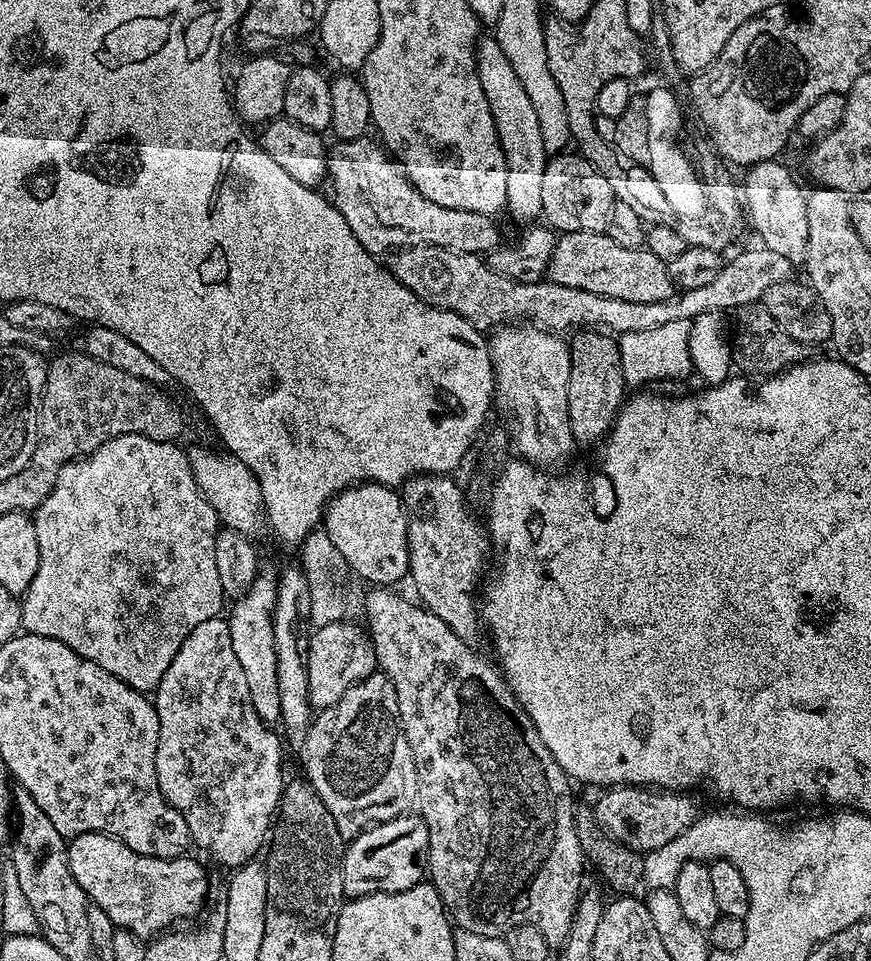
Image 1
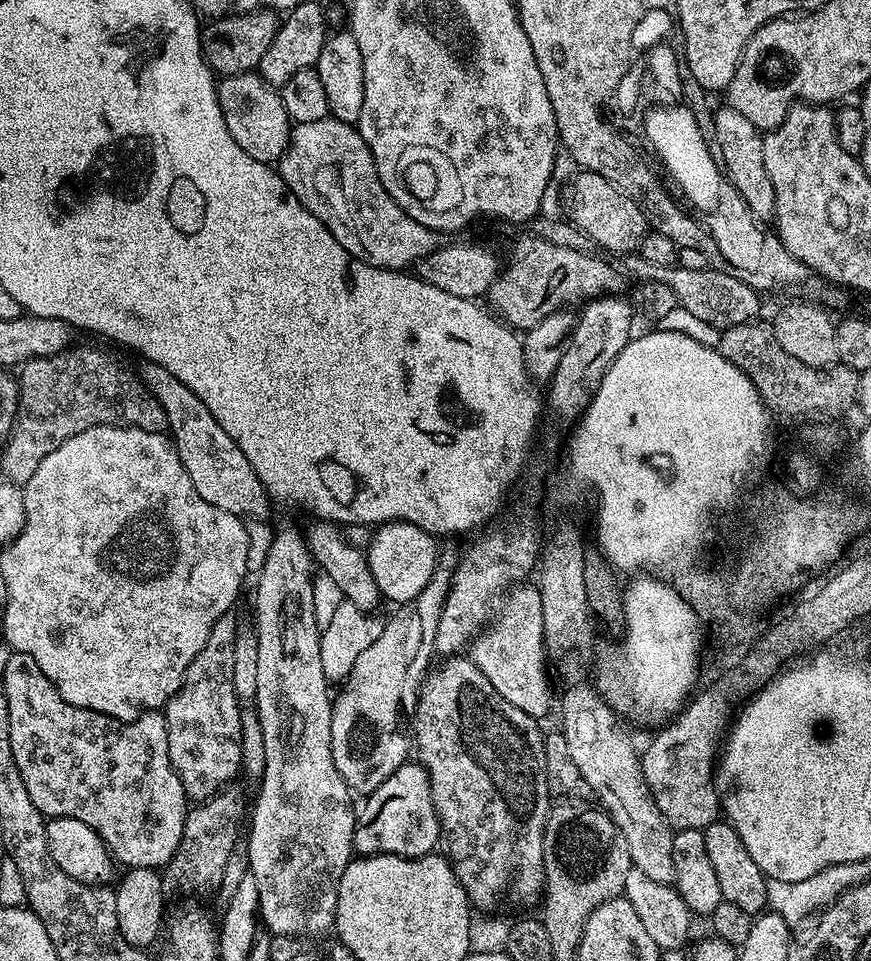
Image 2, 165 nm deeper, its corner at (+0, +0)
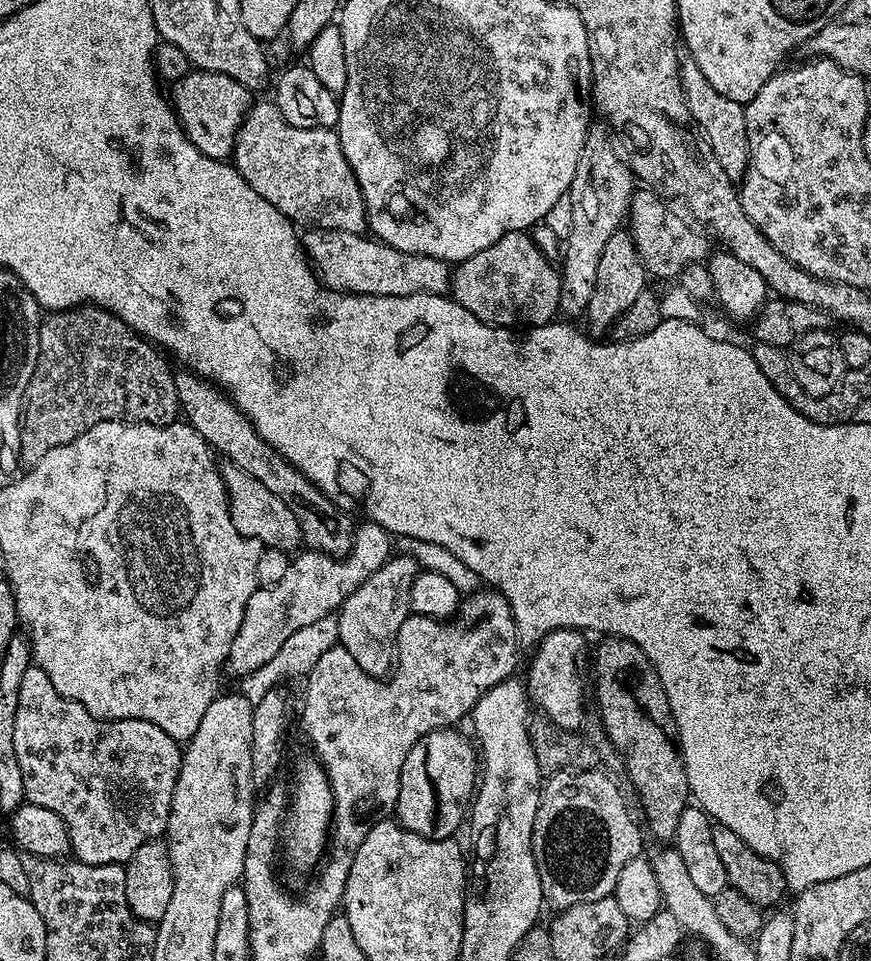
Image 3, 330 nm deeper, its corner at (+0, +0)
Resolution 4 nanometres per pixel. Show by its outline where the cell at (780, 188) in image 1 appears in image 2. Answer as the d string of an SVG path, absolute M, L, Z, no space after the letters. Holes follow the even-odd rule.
M721 106L714 112L714 138L718 138L718 150L722 150L719 163L723 175L729 185L732 183L736 187L735 195L744 200L746 206L750 206L757 220L771 221L776 211L774 182L770 182L770 174L766 174L766 158L762 158L764 137L761 129L756 128L750 118L738 114L738 110Z

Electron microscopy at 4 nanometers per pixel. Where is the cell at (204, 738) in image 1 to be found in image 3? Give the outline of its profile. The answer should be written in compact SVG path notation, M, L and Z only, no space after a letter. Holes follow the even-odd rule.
M364 522L355 529L352 548L344 556L327 556L311 550L301 551L291 557L286 574L274 585L257 587L246 602L246 614L242 614L242 626L230 642L230 654L226 672L241 678L265 665L286 643L286 638L307 625L327 615L339 613L340 607L377 572L393 555L393 537L382 526Z

